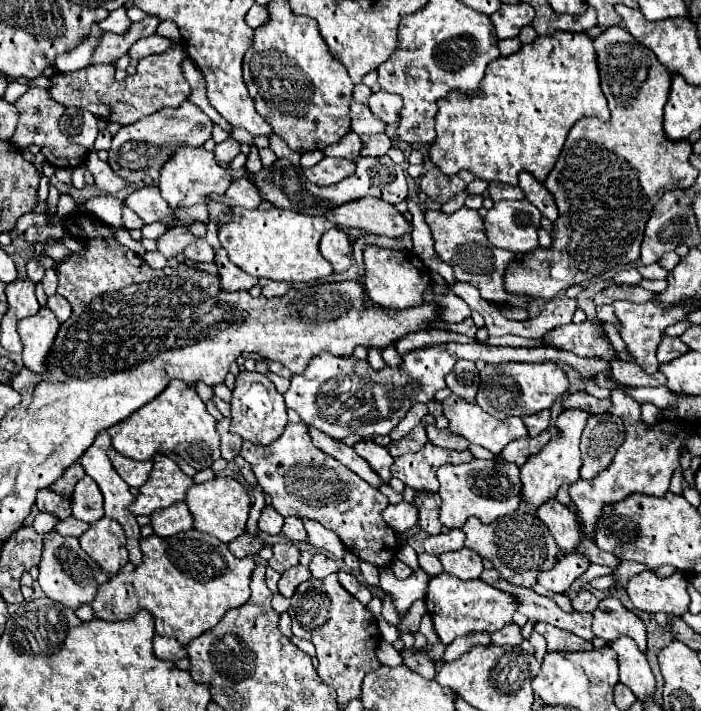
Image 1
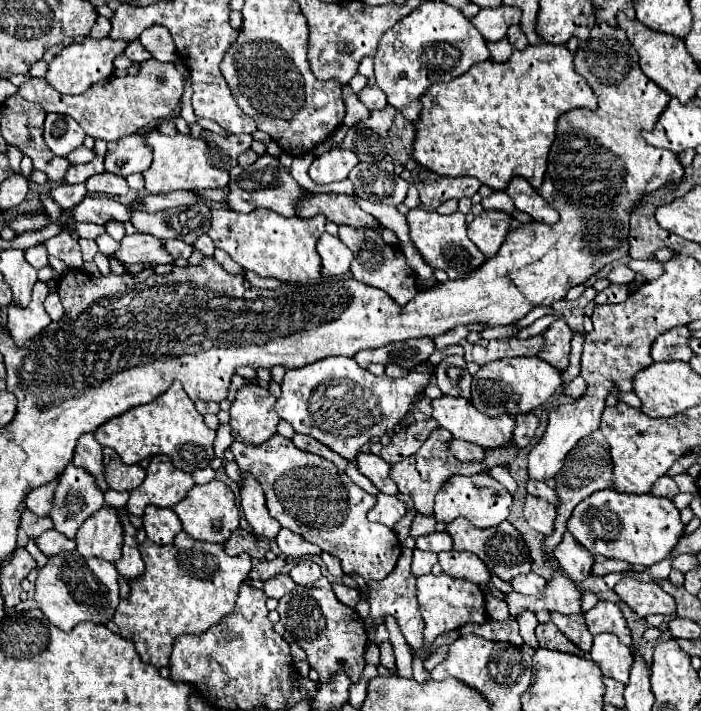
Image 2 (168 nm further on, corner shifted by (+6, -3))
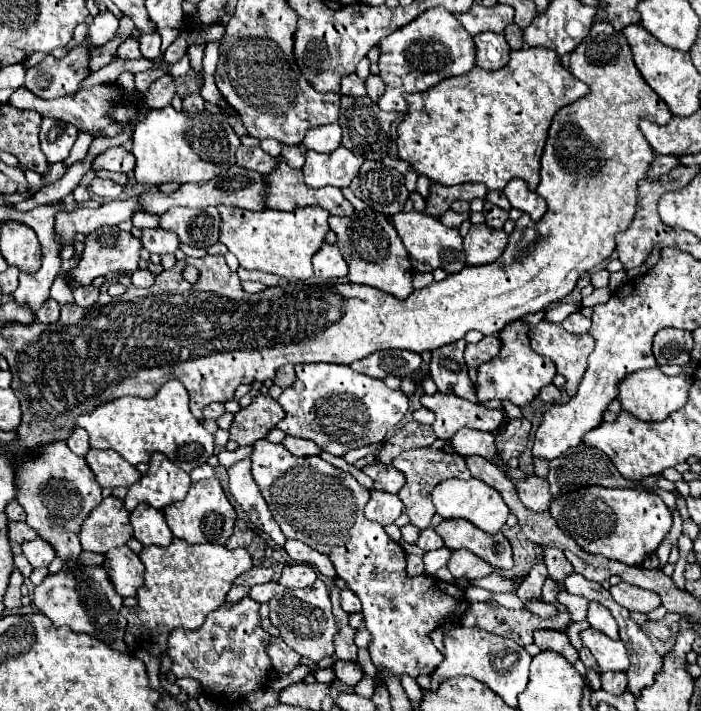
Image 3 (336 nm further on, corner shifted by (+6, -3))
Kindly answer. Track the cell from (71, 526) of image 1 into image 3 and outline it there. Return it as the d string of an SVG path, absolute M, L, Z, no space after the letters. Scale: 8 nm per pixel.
M42 538L24 542L24 544L22 544L22 550L24 550L24 556L30 560L30 564L32 564L34 568L50 566L50 562L56 558L54 548L48 546L48 542L42 540Z

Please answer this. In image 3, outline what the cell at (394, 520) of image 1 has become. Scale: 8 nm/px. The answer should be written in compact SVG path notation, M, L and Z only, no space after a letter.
M372 490L372 498L364 508L364 514L368 520L374 520L382 526L396 522L396 518L402 514L402 500L396 494L376 492Z

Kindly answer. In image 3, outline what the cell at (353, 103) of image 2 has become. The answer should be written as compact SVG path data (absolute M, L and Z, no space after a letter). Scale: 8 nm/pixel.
M350 74L350 76L342 78L340 94L344 94L344 96L352 96L352 98L362 98L362 96L366 96L364 82L362 82L362 80L358 80L358 76L356 76L356 74Z

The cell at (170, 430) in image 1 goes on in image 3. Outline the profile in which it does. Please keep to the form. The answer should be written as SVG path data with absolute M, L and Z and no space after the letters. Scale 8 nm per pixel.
M178 380L166 382L158 394L148 400L122 396L106 402L88 414L82 414L76 426L88 432L92 448L112 448L132 466L148 462L152 452L164 452L178 468L192 472L194 468L206 464L214 454L214 436L190 412L188 390Z

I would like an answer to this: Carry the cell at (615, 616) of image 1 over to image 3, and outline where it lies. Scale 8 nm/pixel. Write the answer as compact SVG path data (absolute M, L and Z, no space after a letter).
M590 602L588 608L588 622L594 630L604 632L606 636L610 636L612 640L618 638L618 624L614 620L614 616L610 614L610 610L598 602Z

